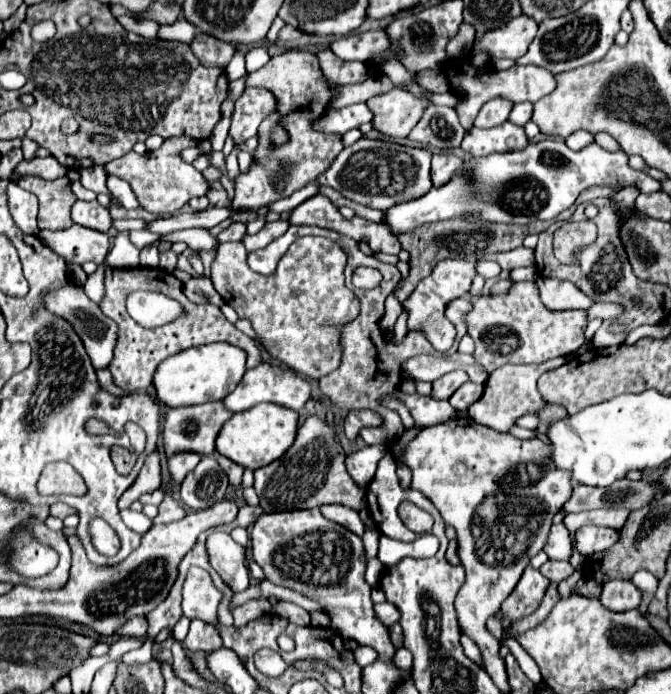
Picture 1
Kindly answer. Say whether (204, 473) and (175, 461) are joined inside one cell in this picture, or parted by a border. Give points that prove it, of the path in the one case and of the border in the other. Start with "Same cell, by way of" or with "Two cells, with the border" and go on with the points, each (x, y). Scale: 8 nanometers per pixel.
Two cells, with the border (178, 487), (185, 479), (185, 476), (197, 467), (202, 457)

